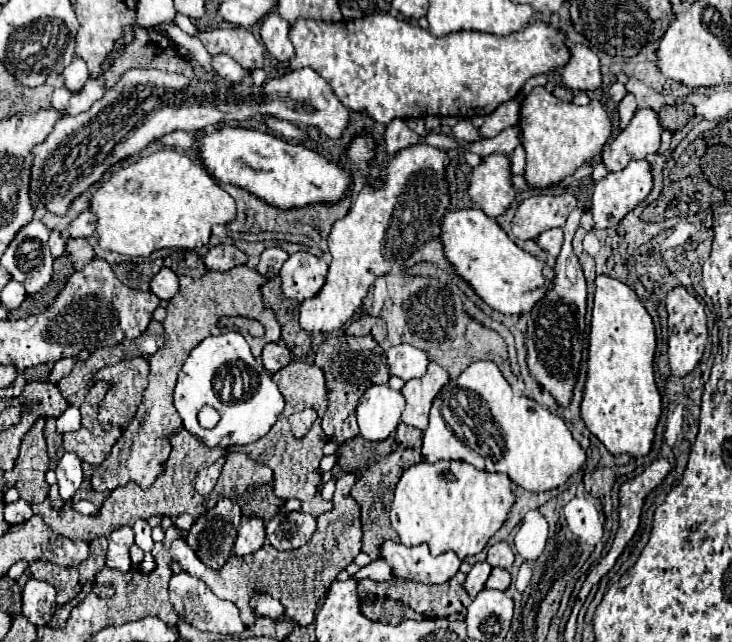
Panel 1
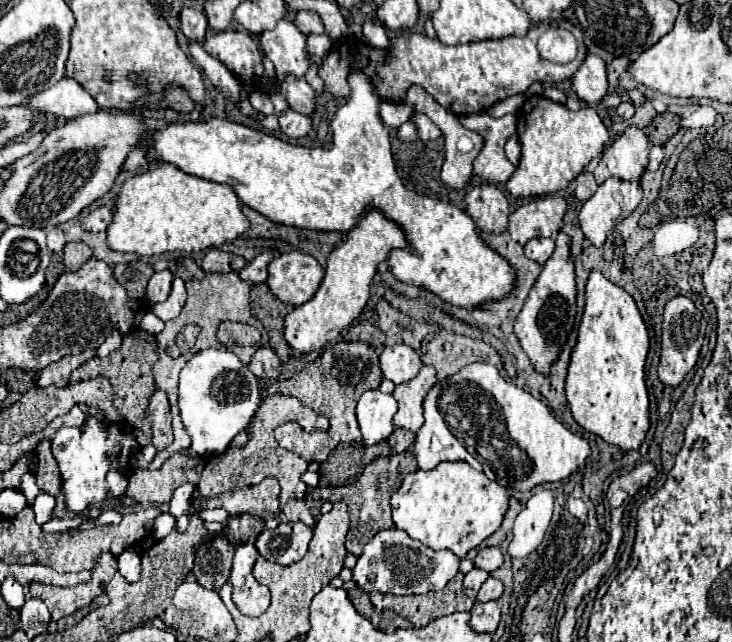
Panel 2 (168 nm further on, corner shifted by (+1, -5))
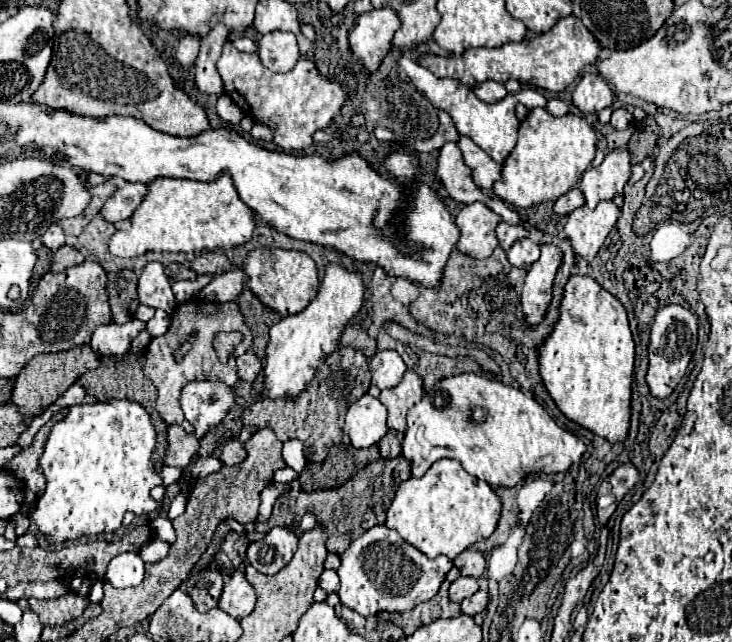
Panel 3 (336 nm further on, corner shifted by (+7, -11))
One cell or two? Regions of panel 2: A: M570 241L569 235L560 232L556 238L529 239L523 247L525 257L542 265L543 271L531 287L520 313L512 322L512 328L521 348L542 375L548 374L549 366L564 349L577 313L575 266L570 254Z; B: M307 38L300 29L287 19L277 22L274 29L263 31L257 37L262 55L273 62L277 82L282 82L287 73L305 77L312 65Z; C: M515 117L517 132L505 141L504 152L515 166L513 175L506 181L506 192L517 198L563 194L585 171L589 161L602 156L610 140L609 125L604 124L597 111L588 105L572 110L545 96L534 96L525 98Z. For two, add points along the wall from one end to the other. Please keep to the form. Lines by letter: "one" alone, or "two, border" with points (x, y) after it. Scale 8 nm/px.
A: two, border (554, 238), (554, 249), (543, 265)
B: one
C: two, border (516, 133), (520, 145), (520, 157), (515, 167)

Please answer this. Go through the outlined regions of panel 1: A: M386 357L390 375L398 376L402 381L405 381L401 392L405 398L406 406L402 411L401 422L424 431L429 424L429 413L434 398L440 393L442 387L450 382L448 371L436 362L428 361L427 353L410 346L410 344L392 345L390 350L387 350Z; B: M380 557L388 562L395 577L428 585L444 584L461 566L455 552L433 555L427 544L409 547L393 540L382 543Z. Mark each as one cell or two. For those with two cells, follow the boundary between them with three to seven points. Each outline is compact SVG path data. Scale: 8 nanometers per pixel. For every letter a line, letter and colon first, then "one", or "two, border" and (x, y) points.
A: two, border (429, 361), (422, 375), (405, 381)
B: one

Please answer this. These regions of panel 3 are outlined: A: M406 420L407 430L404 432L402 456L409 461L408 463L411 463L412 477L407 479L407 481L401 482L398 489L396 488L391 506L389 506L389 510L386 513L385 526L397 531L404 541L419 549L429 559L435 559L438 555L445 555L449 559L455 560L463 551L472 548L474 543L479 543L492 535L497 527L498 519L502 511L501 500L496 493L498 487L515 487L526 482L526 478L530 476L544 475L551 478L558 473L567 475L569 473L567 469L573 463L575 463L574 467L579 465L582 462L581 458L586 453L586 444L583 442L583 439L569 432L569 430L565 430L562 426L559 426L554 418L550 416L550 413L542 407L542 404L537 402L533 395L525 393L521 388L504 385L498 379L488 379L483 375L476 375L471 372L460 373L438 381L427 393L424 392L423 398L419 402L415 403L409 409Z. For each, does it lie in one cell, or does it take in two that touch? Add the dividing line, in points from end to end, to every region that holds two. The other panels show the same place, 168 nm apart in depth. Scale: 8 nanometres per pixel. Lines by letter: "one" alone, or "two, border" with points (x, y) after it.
A: two, border (412, 476), (421, 476), (440, 458), (452, 458), (470, 474), (484, 480), (495, 490)

